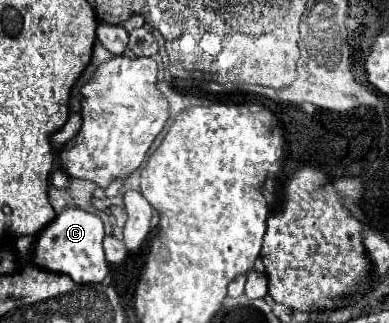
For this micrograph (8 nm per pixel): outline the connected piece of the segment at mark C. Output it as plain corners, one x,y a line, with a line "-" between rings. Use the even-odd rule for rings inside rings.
66,208
38,234
32,262
50,272
66,272
76,284
98,284
110,274
108,262
104,258
103,240
104,226
96,214
84,212
80,208

